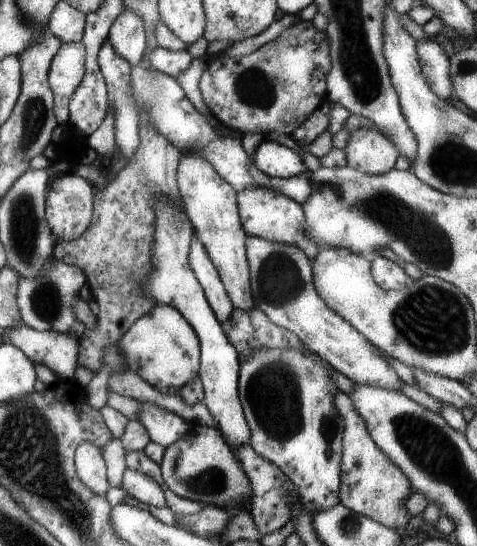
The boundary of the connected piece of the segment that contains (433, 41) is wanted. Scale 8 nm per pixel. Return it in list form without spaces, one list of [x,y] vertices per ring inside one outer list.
[[[425,38],[415,44],[417,58],[421,64],[421,74],[425,76],[429,88],[443,100],[453,96],[453,84],[449,74],[449,56],[437,38]]]

